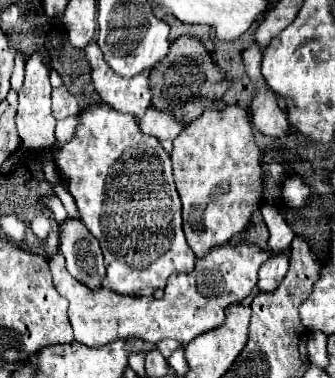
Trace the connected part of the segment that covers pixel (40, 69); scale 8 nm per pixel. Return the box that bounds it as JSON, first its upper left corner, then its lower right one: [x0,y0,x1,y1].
[16,52,56,150]

